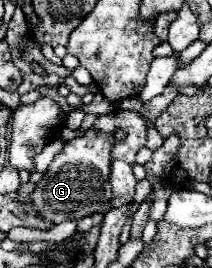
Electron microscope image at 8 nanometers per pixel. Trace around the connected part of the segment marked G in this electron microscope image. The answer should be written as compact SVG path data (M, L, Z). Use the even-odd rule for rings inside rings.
M94 129L86 131L84 137L72 139L66 143L62 153L58 153L44 173L42 181L36 185L30 203L38 209L40 217L50 219L54 223L62 223L66 219L82 219L94 213L110 211L112 189L108 183L110 177L110 151L112 151L112 135L96 133Z

